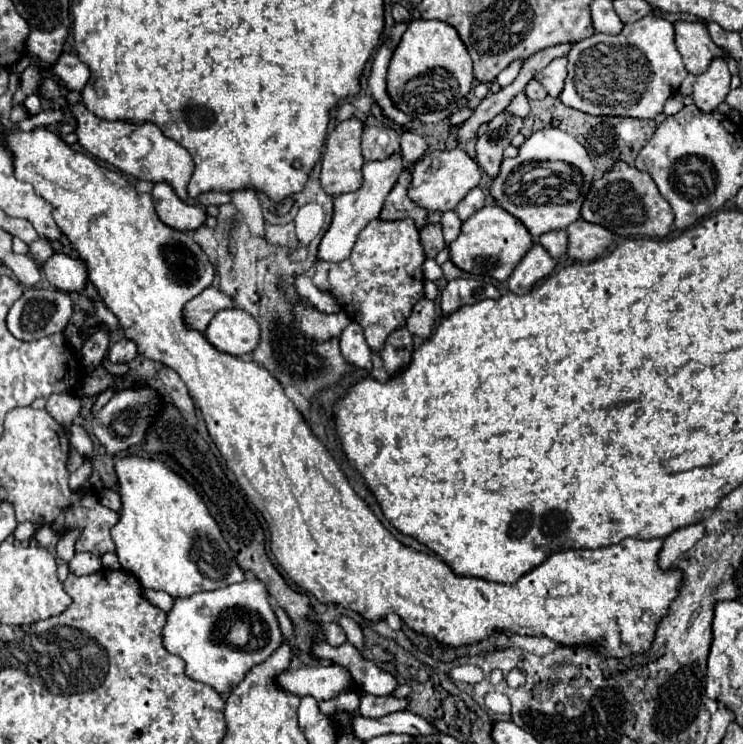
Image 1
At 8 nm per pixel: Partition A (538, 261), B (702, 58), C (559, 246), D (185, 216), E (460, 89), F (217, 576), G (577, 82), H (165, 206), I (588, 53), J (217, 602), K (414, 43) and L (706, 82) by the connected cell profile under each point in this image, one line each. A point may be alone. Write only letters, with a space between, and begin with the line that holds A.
A
B
C
D H
E K
F
G I
J
L

